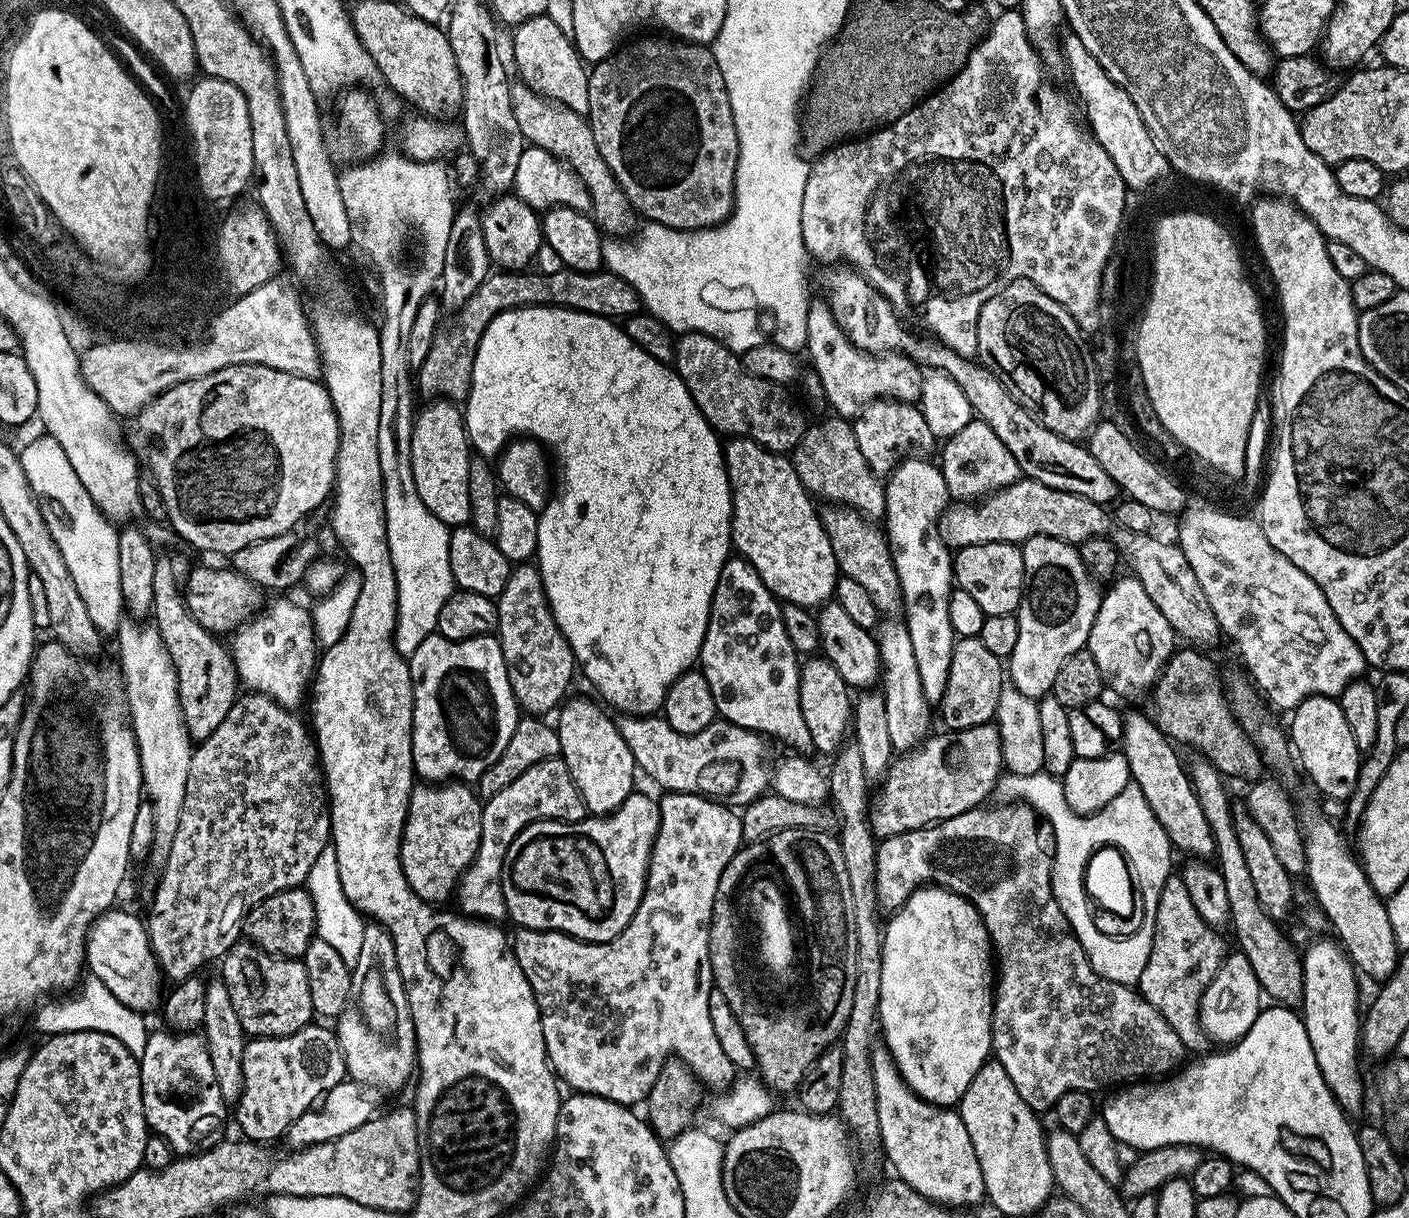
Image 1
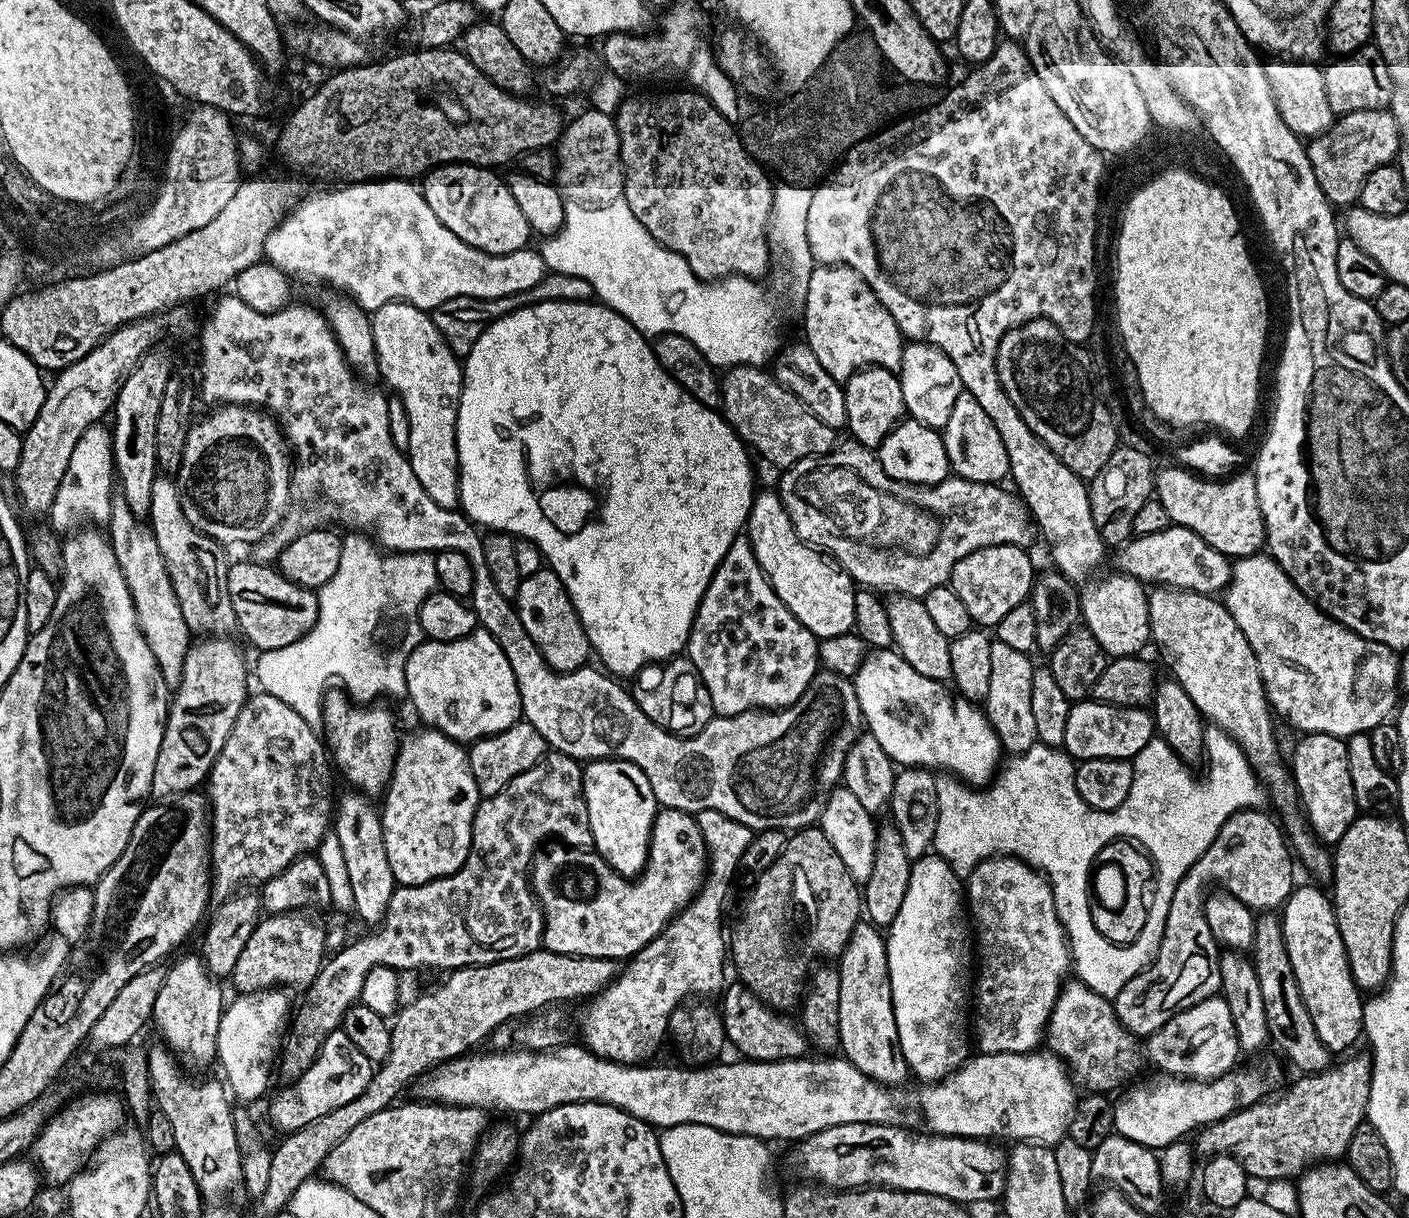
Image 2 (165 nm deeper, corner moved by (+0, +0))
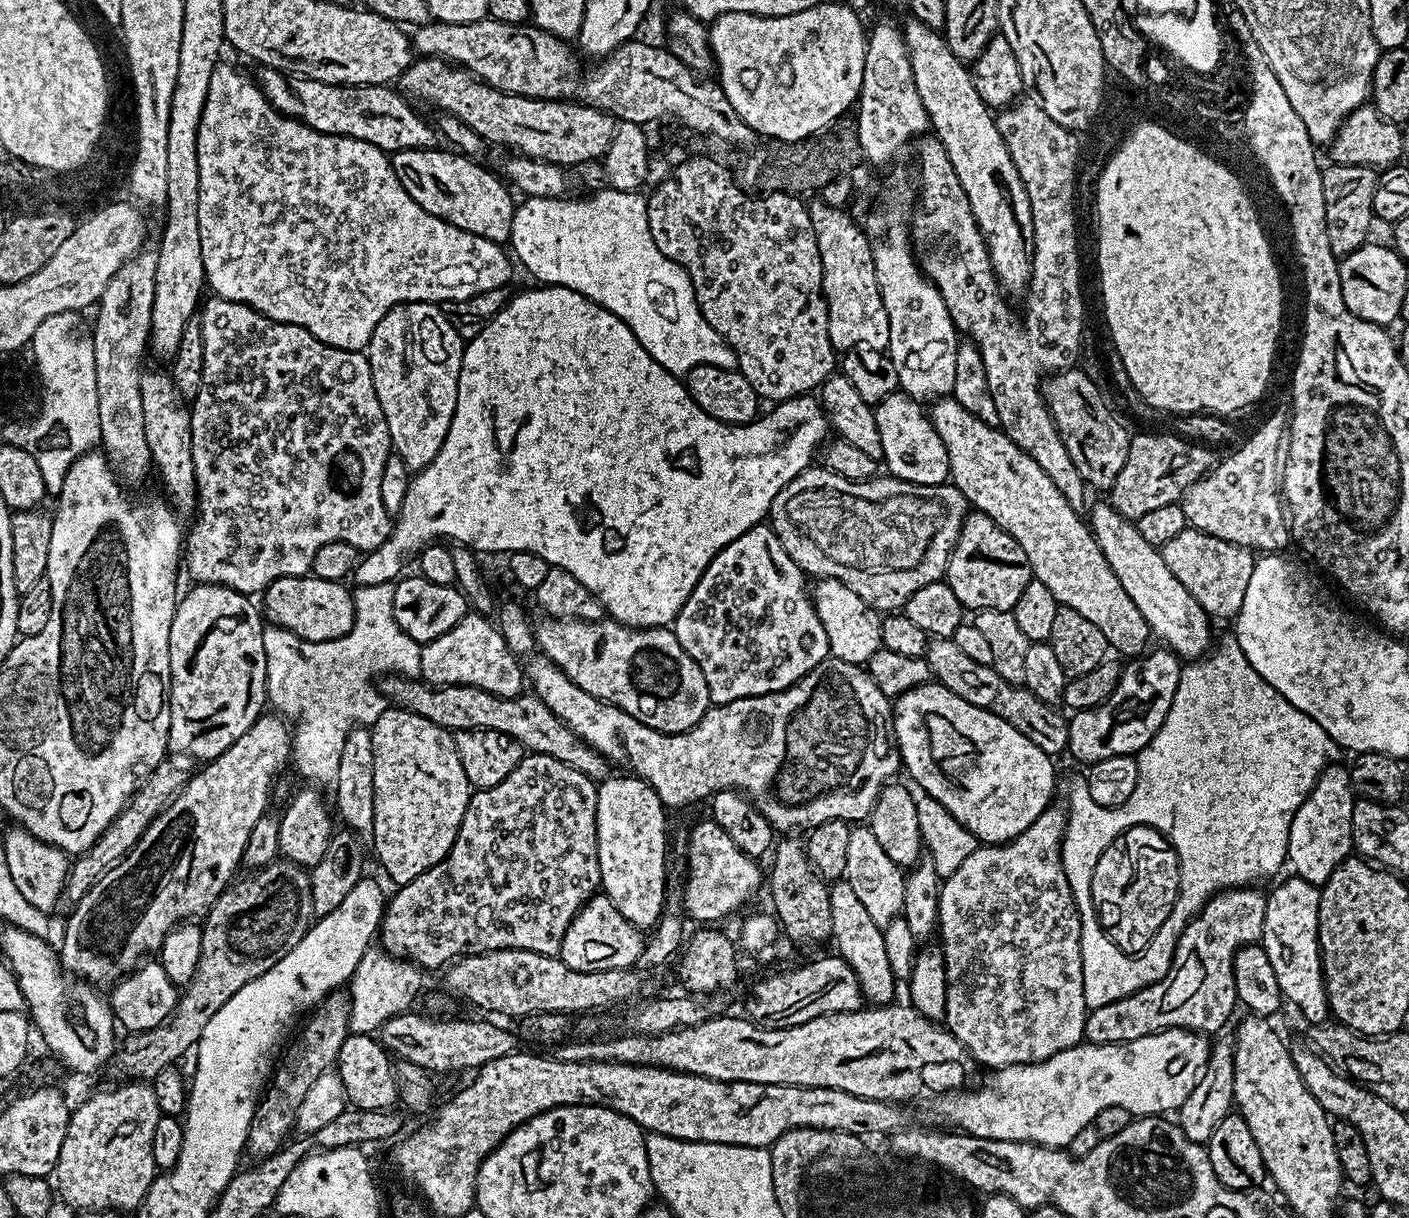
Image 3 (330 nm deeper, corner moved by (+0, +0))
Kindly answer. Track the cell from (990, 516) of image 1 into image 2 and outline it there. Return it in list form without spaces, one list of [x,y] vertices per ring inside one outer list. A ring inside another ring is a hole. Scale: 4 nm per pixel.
[[[855,442],[847,443],[837,443],[836,447],[832,451],[827,452],[825,456],[807,456],[799,460],[793,468],[787,469],[781,475],[784,477],[780,480],[778,491],[780,493],[780,500],[786,506],[786,514],[790,514],[790,522],[797,534],[805,542],[812,545],[812,547],[819,548],[821,552],[827,554],[831,559],[838,561],[857,585],[863,586],[868,590],[875,590],[880,594],[899,594],[922,598],[930,590],[947,585],[954,566],[962,558],[966,558],[966,554],[970,554],[974,550],[985,548],[986,546],[998,546],[999,544],[1028,546],[1028,543],[1031,542],[1032,532],[1034,536],[1034,524],[1030,519],[1030,513],[1022,503],[1021,497],[1013,494],[1011,491],[1008,493],[1004,489],[1004,486],[1000,484],[979,484],[978,482],[970,482],[969,480],[961,480],[959,478],[949,478],[943,480],[940,484],[931,486],[907,484],[901,480],[890,478],[890,474],[886,474],[886,470],[882,470],[880,457],[873,449]]]

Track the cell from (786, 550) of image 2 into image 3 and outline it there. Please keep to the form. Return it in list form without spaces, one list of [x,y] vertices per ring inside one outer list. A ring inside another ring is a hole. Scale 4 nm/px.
[[[820,578],[813,584],[816,585],[811,585],[810,588],[812,605],[822,622],[822,630],[826,630],[826,642],[831,659],[867,665],[868,659],[882,647],[881,613],[862,602],[862,598],[858,598],[858,594],[854,594],[854,590],[850,590],[850,586],[842,582]]]

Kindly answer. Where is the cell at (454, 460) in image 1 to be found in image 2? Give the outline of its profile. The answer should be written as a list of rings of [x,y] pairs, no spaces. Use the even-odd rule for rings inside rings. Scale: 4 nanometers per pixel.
[[[402,300],[377,308],[371,313],[376,371],[392,387],[391,391],[403,400],[410,422],[410,446],[406,455],[414,470],[414,478],[422,482],[422,490],[443,508],[456,508],[460,503],[460,467],[456,445],[456,411],[460,405],[462,387],[462,364],[442,338],[438,326],[434,326],[431,315],[425,309],[416,308]]]

